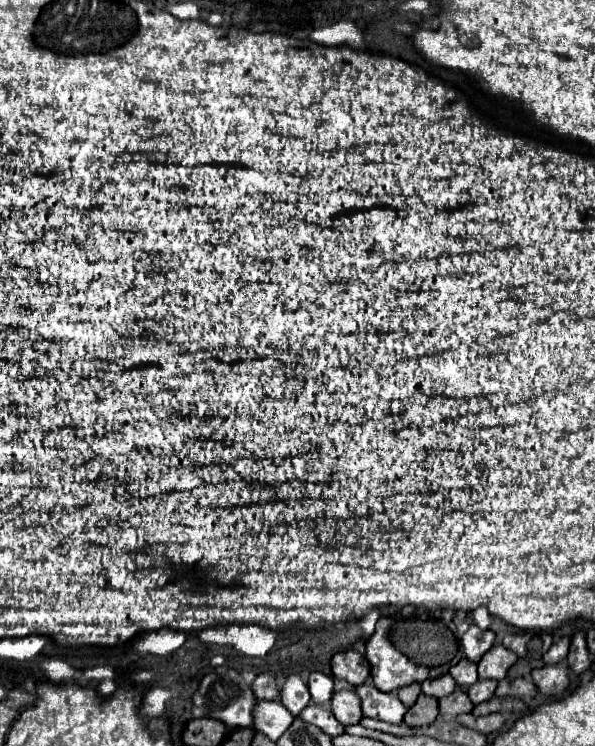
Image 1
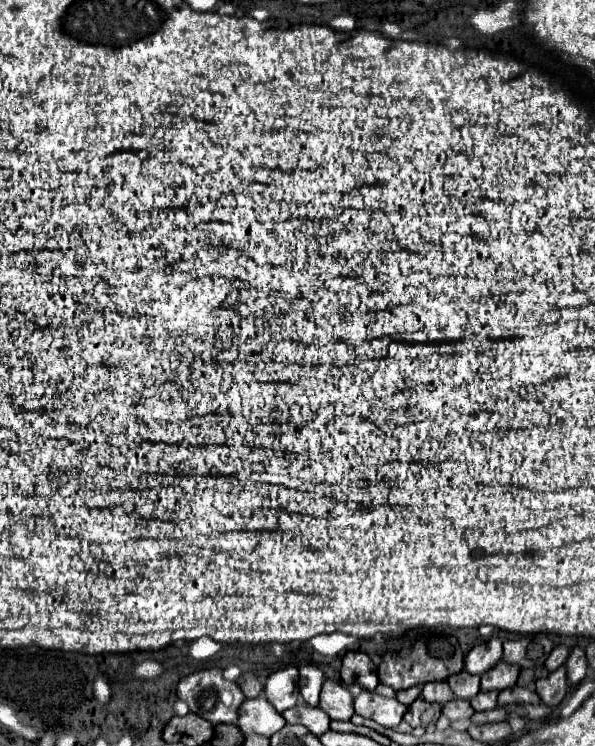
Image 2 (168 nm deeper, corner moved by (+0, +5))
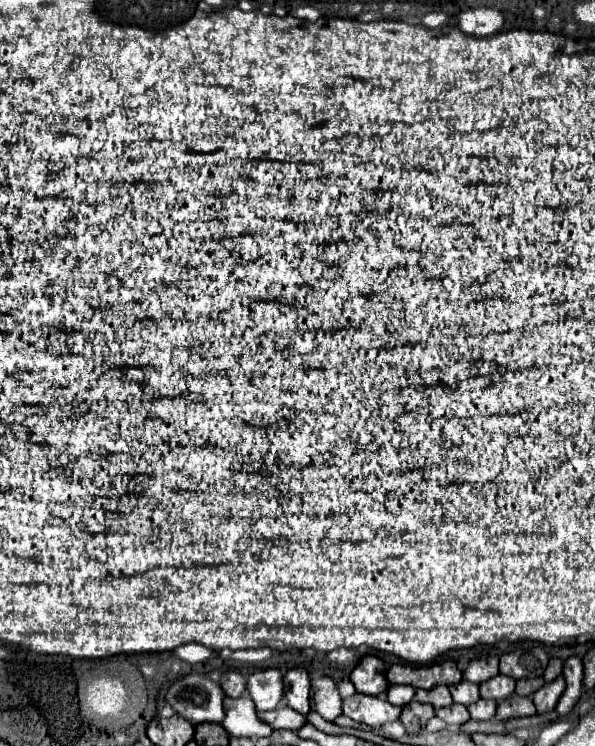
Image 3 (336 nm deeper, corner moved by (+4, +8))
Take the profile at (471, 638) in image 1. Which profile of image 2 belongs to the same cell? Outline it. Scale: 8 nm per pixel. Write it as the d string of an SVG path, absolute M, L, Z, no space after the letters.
M491 638L487 642L481 642L469 650L465 656L465 670L471 674L483 674L489 668L495 666L495 662L501 660L503 648L499 638Z

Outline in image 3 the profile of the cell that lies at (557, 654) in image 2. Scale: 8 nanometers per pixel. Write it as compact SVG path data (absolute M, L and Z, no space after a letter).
M551 659L549 665L547 665L547 669L545 669L543 679L545 679L547 683L551 683L553 679L557 679L557 677L561 675L561 671L563 671L563 661L561 661L561 659Z

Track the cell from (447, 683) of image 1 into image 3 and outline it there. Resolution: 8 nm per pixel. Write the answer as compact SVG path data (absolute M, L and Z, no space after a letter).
M439 685L439 687L433 687L433 689L417 689L415 699L417 699L419 703L429 703L429 705L433 705L435 709L453 705L451 693L449 693L449 689L447 689L445 685Z

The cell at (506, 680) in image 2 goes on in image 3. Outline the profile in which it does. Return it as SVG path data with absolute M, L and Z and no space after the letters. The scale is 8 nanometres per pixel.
M497 675L497 677L481 683L479 687L481 687L481 697L483 699L505 701L515 691L515 679L507 677L507 675Z

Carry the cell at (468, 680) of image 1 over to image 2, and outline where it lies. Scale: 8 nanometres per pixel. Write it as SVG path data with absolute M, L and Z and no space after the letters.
M461 670L459 674L449 676L447 682L449 682L449 686L451 686L451 690L453 690L453 694L457 698L469 700L479 692L479 676L473 676L473 674L465 672L465 670Z

